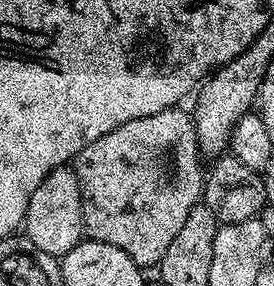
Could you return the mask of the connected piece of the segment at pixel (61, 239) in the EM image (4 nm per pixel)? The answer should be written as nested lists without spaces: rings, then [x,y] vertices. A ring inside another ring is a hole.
[[[73,168],[53,169],[44,179],[44,183],[40,183],[36,191],[32,191],[32,199],[28,199],[24,236],[27,241],[40,247],[40,251],[59,259],[65,257],[68,251],[72,251],[72,247],[83,240],[82,192]]]

